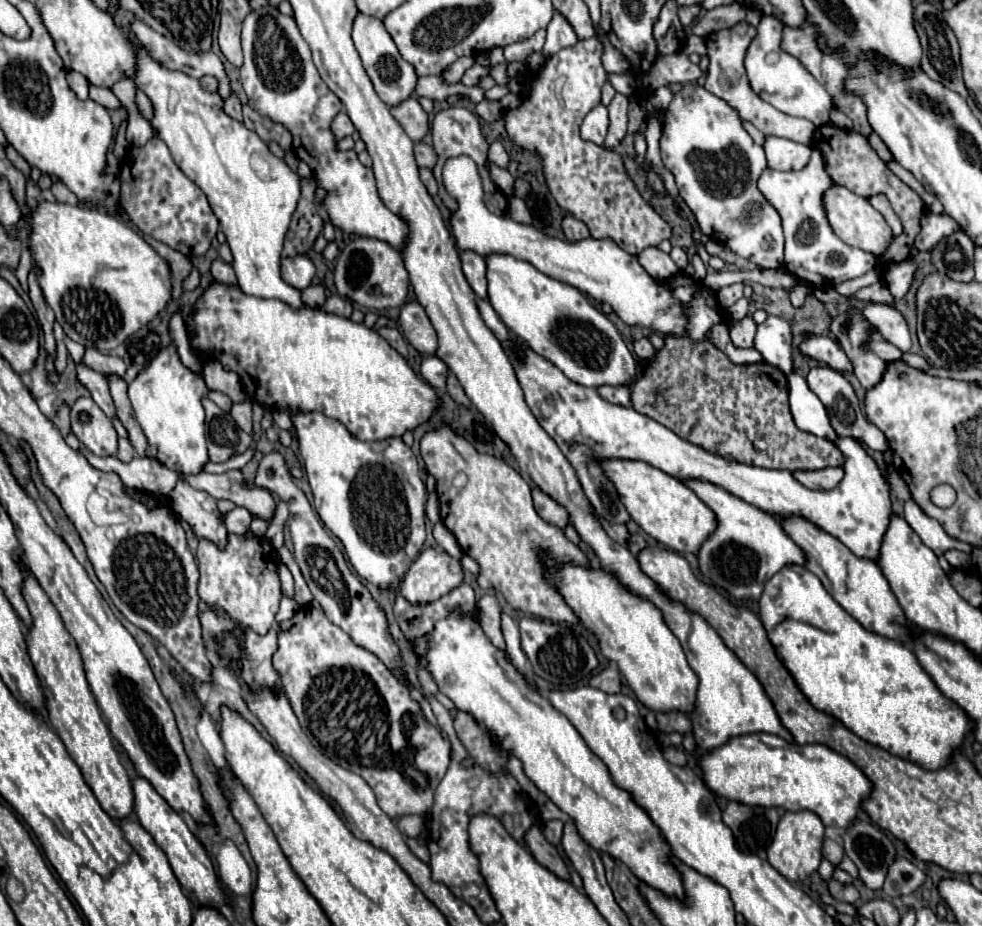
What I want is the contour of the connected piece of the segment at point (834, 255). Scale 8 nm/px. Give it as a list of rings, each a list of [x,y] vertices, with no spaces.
[[[812,153],[810,163],[802,171],[774,171],[764,169],[758,179],[758,189],[764,199],[782,217],[784,237],[786,237],[786,259],[784,265],[790,275],[812,285],[812,287],[834,287],[842,281],[856,279],[876,267],[876,257],[862,249],[850,247],[840,241],[822,209],[822,193],[834,185],[824,171],[824,161],[820,153]]]

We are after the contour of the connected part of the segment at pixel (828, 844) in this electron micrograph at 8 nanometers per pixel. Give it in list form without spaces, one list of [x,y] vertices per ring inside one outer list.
[[[824,839],[824,845],[822,845],[822,855],[824,855],[824,857],[832,863],[832,865],[838,865],[844,853],[842,853],[842,849],[840,849],[834,841]]]

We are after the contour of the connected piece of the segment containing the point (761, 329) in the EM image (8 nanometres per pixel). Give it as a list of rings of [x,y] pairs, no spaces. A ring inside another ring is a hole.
[[[768,317],[758,325],[754,349],[760,351],[768,365],[778,367],[782,373],[792,373],[792,331],[780,317]]]

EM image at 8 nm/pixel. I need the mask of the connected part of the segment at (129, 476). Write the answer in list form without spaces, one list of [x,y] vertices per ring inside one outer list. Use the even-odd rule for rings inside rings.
[[[84,449],[84,455],[92,467],[106,473],[116,473],[128,489],[166,495],[174,489],[178,477],[182,477],[150,457],[134,457],[130,463],[122,463],[116,457],[96,457],[88,449]]]

